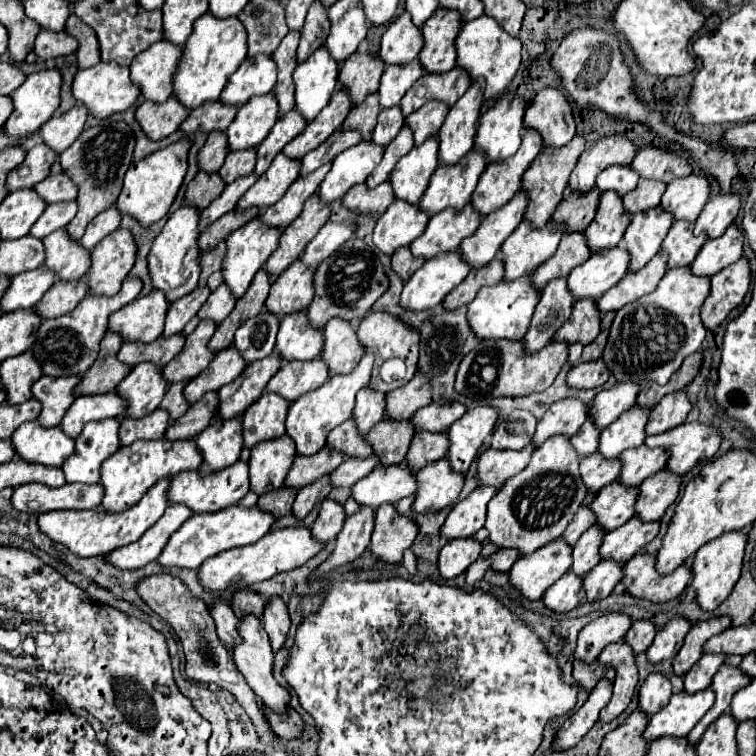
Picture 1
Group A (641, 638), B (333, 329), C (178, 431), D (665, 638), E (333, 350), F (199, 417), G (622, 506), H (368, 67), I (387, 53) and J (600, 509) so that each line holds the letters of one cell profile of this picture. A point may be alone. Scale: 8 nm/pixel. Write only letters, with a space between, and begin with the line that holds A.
A
B E
C F
D
G J
H
I

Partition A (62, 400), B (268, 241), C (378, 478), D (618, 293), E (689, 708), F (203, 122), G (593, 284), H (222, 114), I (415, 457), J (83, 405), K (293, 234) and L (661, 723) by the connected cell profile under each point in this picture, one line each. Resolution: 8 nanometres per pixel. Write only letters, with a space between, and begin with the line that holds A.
A
B
C
D
E L
F H
G
I
J
K

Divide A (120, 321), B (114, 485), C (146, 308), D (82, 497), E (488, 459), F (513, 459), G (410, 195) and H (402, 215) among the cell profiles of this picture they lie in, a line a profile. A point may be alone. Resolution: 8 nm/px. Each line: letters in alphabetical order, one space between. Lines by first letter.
A C
B
D
E F
G
H

